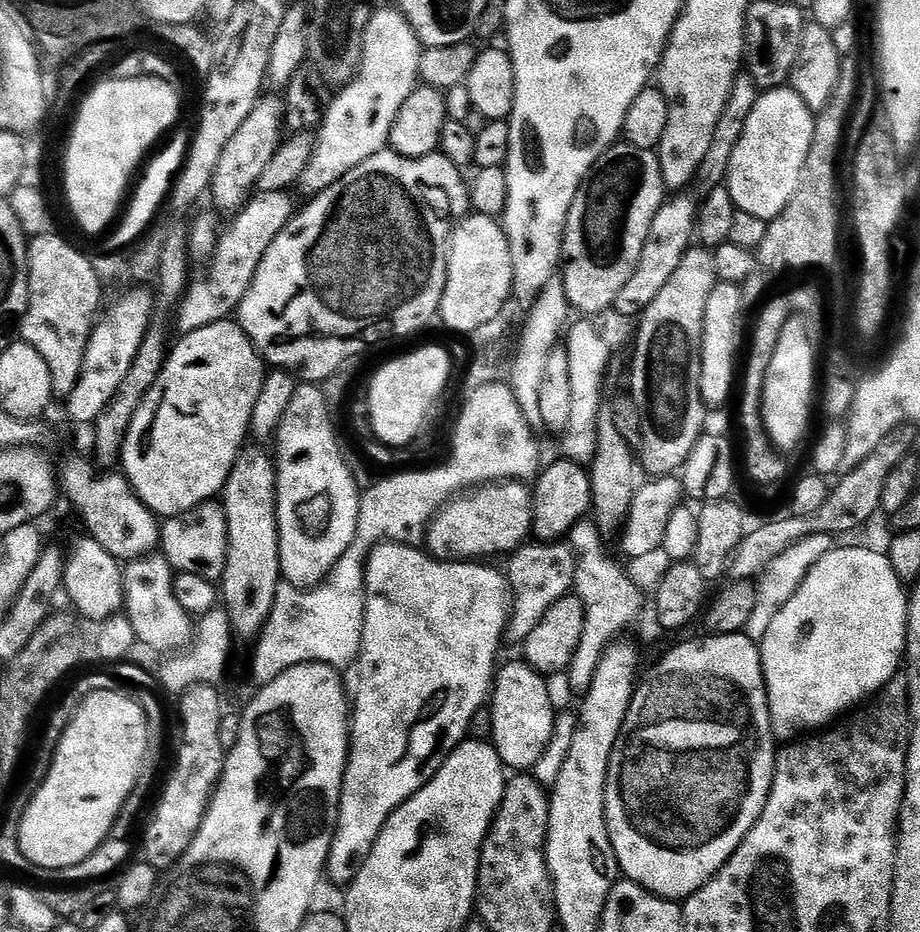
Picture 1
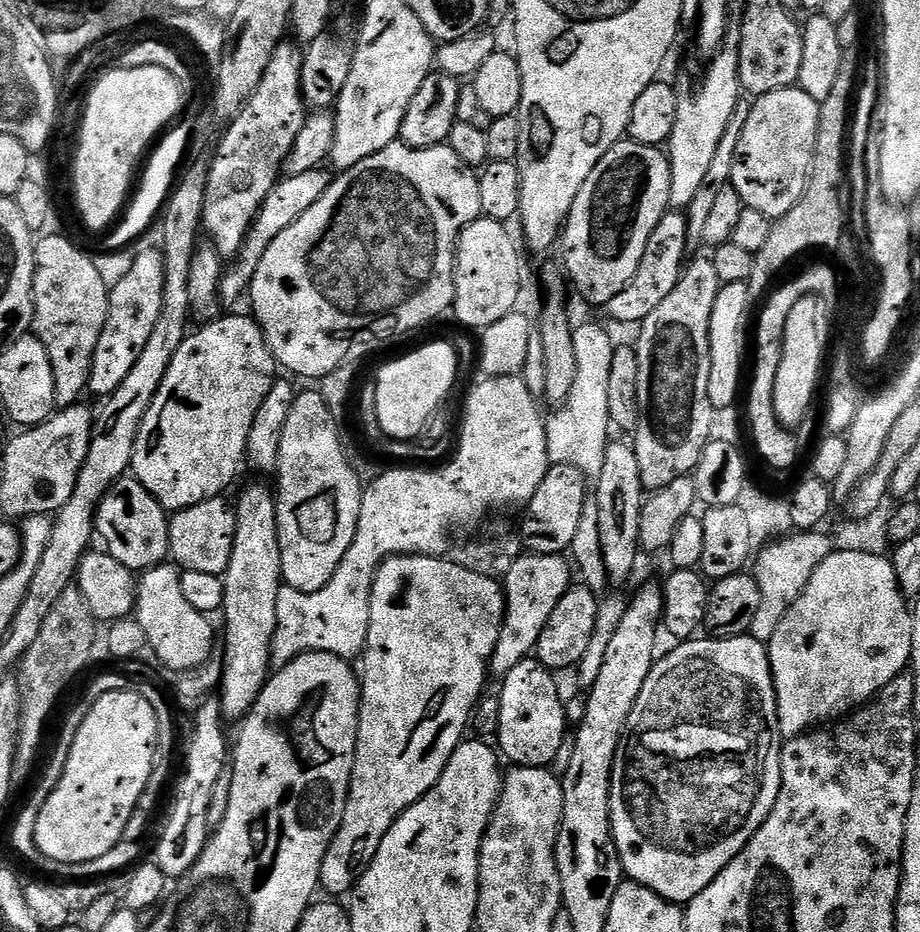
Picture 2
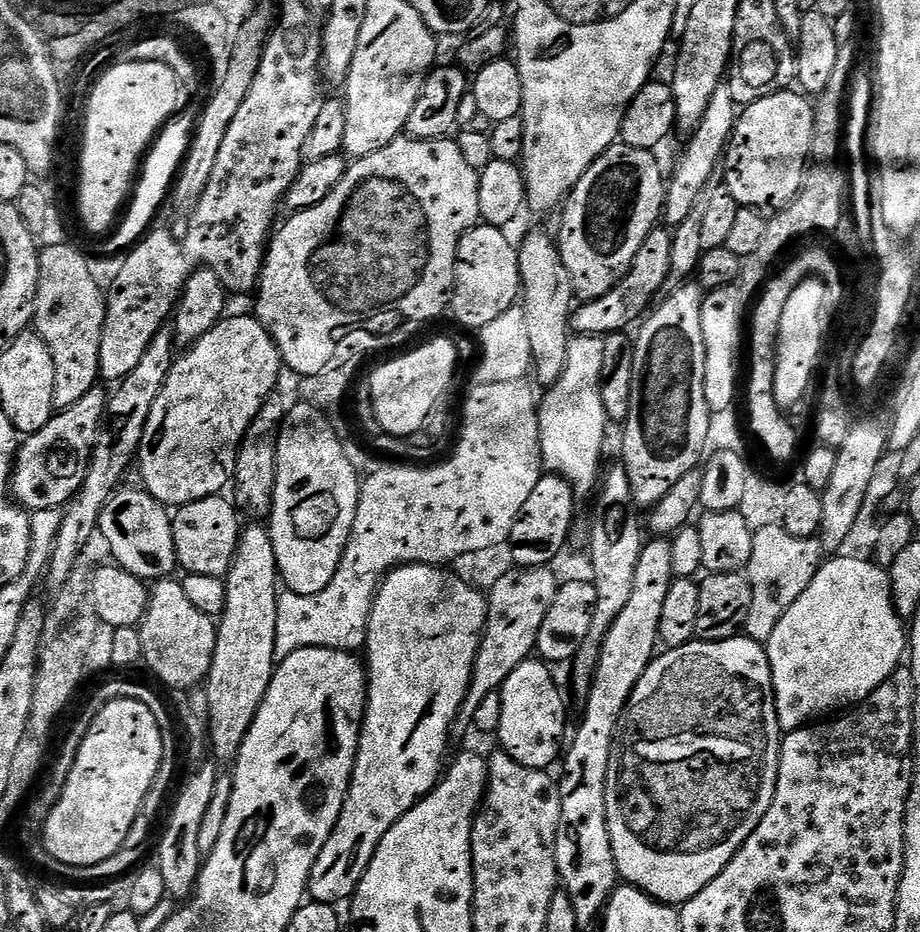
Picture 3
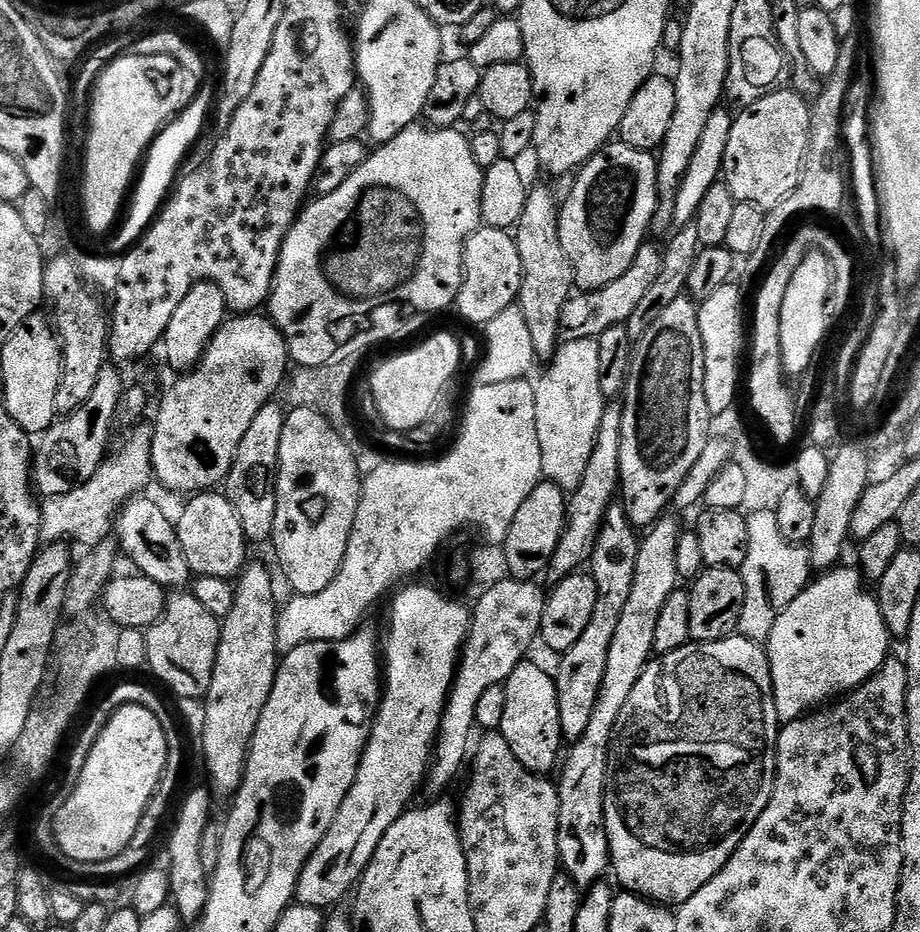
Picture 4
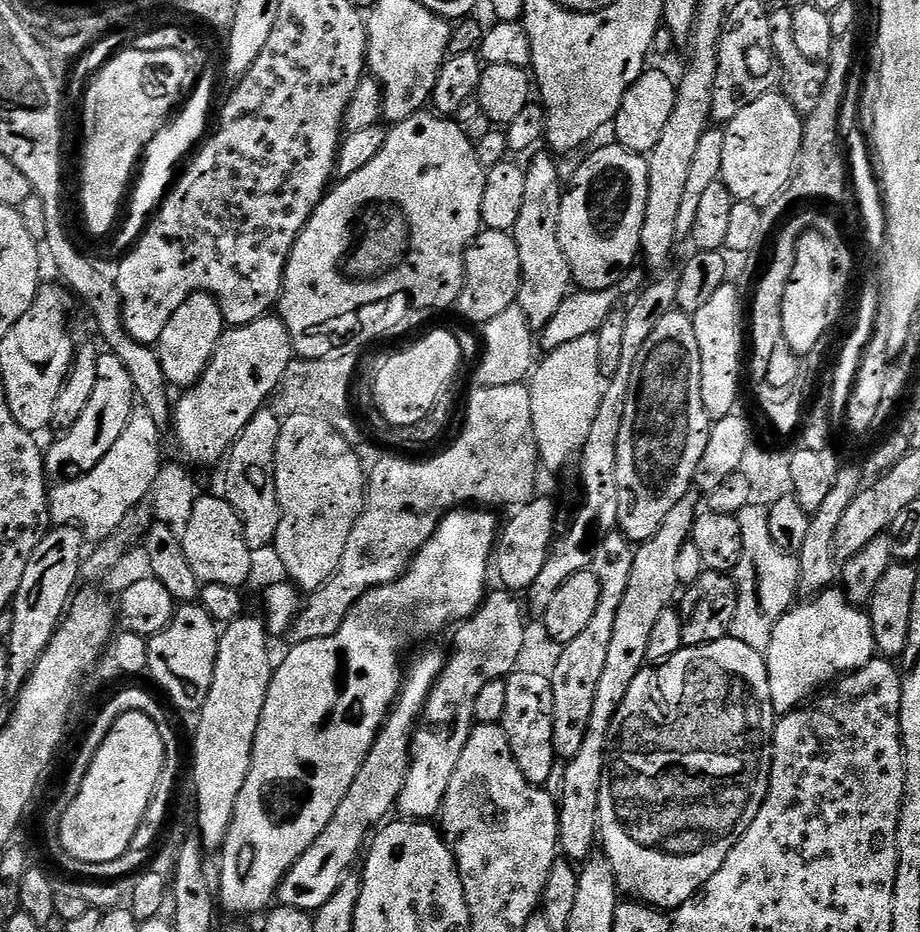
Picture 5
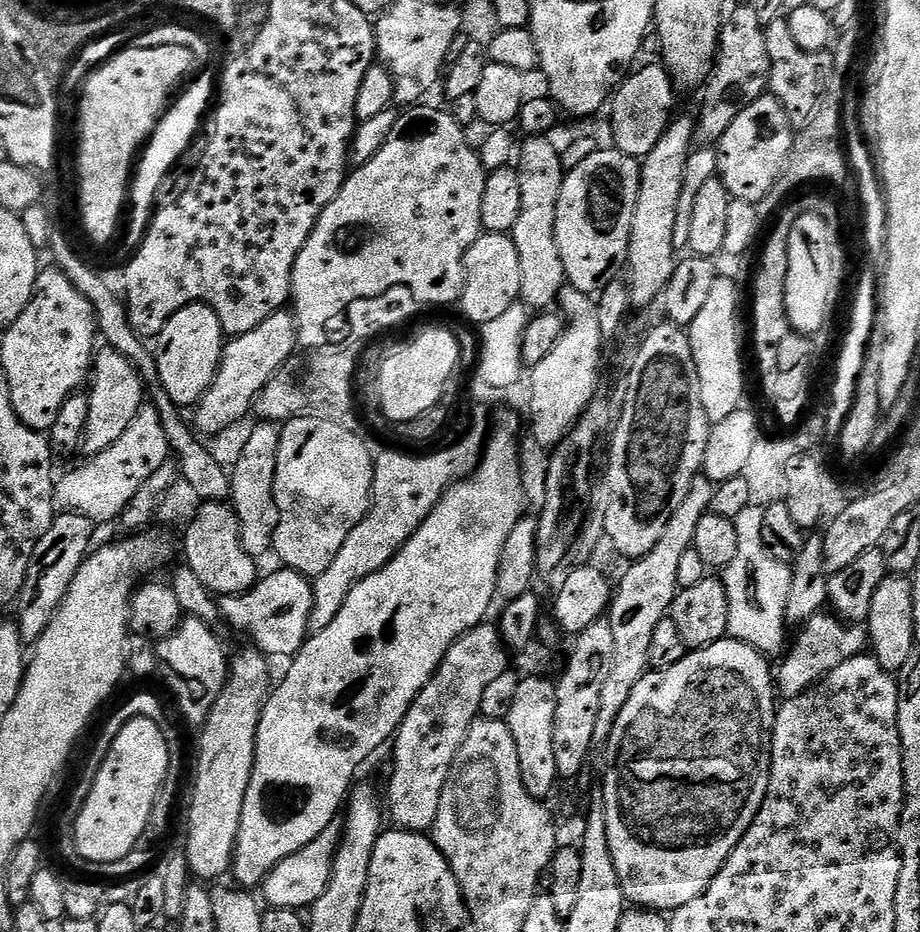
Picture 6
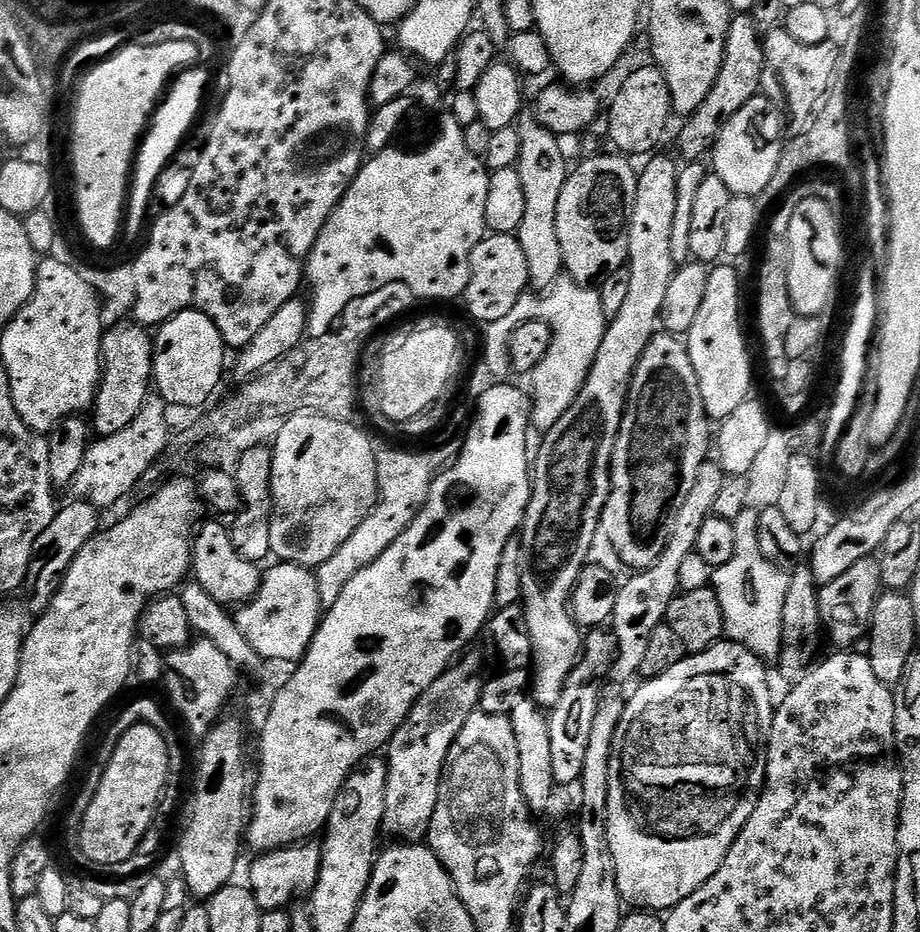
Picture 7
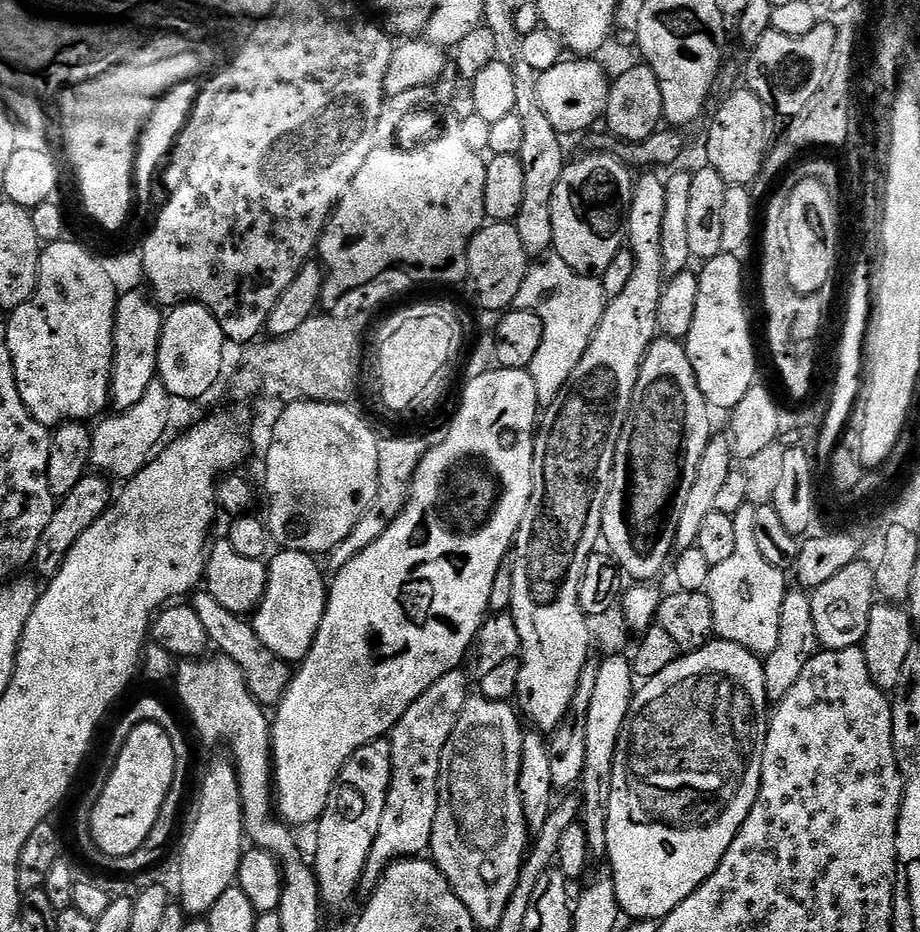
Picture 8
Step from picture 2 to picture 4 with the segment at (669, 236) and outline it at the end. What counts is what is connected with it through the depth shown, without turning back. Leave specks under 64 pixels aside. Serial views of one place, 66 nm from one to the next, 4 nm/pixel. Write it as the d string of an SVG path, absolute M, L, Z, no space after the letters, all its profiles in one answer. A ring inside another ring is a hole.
M645 242L640 247L640 255L630 266L630 270L626 270L626 274L622 274L622 278L618 278L618 282L610 282L610 286L602 286L593 292L577 291L571 295L565 306L562 307L561 337L564 340L594 340L602 334L606 334L606 330L610 330L610 326L627 324L630 314L634 314L638 302L642 302L642 298L649 292L650 286L654 286L654 282L657 281L663 262L664 254L661 245Z

